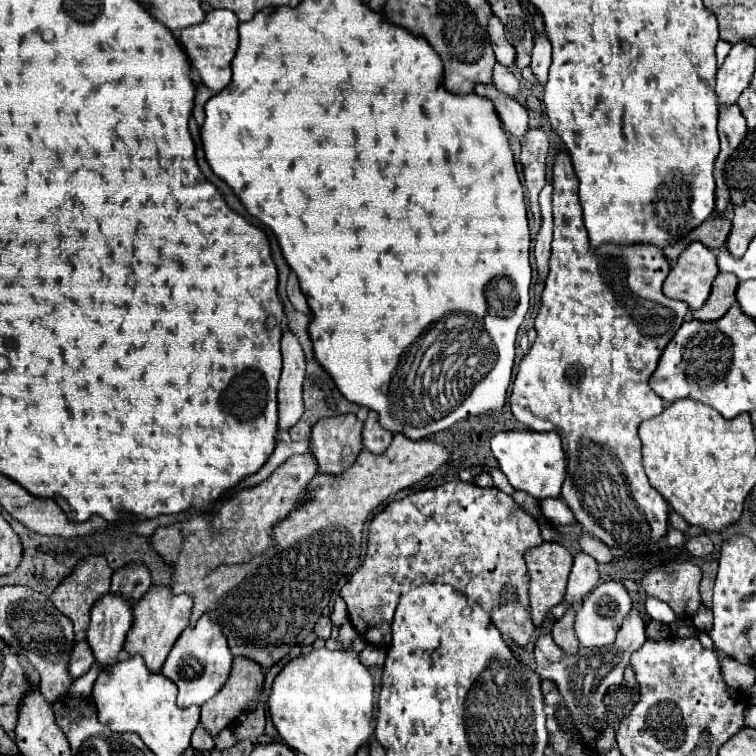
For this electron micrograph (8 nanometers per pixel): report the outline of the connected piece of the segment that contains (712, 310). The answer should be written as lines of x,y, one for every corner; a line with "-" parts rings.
719,273
713,281
713,289
709,299
701,309
693,311
693,317
699,321
717,321
721,319
729,307
735,303
735,291
737,291
739,279
731,273

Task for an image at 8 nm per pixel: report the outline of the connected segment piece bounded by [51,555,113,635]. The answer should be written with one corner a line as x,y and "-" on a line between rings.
91,555
91,557
83,557
83,561
79,561
79,565
75,565
75,573
71,573
71,577
65,577
61,581
61,585
55,587
51,601
63,615
67,615
73,621
77,635
81,635
89,627
89,611
91,611
93,603
101,595
109,593
111,575
113,575
113,571
107,565
107,559
103,555

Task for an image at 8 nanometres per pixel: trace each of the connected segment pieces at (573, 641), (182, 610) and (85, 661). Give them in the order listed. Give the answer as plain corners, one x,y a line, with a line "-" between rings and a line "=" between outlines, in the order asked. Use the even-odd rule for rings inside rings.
575,609
567,611
555,625
553,625
553,639
555,643
569,655
575,655
579,651
579,641
573,631
573,621
575,621
=
159,585
159,587
151,587
143,599
139,599
133,607
133,627
127,633
125,639
125,651
129,655
141,655
147,663
147,667
151,671
161,671
163,661
167,659
173,643
177,641
177,637
183,633
183,629
189,625
191,619
191,609
193,609
193,601
191,595
173,595
169,585
=
87,639
79,641
79,643
75,645
75,649
73,649
71,663
69,663
69,673
71,673
71,677
77,679
77,677
85,675
85,673
91,669
93,663
95,663
95,657
93,657
93,653
91,653
91,647
87,645

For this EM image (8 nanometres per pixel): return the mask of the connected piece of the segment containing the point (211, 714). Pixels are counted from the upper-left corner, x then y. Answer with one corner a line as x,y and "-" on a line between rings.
235,657
233,659
233,671
231,677
227,679
227,685
219,691
217,697
213,697
211,701
207,701
205,705
201,705
201,723
207,727
207,731
215,737
221,729
225,729
239,713
251,709
259,697
261,697
261,689
265,683
265,675
259,663
255,663
249,657

